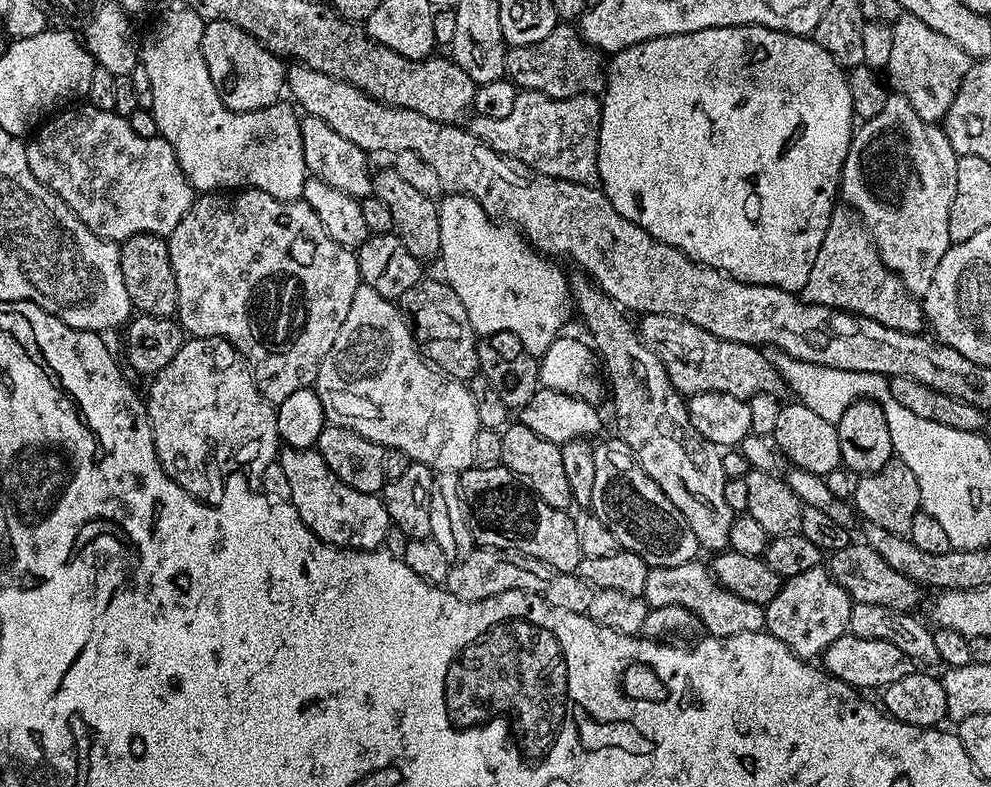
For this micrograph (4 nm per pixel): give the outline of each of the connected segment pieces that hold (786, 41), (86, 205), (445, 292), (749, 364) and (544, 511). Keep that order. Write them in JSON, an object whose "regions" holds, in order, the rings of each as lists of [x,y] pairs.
{"regions":[[[[752,22],[742,28],[711,28],[710,30],[698,30],[690,34],[678,34],[677,36],[659,36],[653,40],[642,42],[644,45],[644,88],[628,88],[628,72],[636,68],[636,64],[611,64],[606,68],[606,79],[602,89],[601,126],[597,140],[597,174],[599,176],[599,187],[610,198],[614,210],[622,214],[622,218],[632,220],[639,228],[645,228],[647,232],[658,242],[666,246],[676,248],[682,254],[686,254],[691,260],[716,268],[736,280],[747,284],[761,284],[762,286],[774,286],[787,292],[799,293],[801,288],[806,286],[806,278],[810,278],[810,270],[814,266],[814,258],[818,258],[818,250],[822,238],[826,234],[826,226],[830,226],[833,208],[838,204],[838,193],[840,190],[840,169],[846,162],[846,154],[850,150],[852,133],[854,131],[854,117],[852,115],[852,103],[850,102],[850,86],[847,75],[842,71],[840,63],[821,44],[808,36],[794,36],[790,32],[779,32],[773,28],[762,28],[759,23]]],[[[85,103],[84,108],[72,107],[76,106],[57,111],[31,133],[26,144],[30,174],[62,198],[62,202],[78,214],[81,222],[104,240],[123,242],[134,234],[168,237],[174,226],[182,222],[182,214],[190,210],[194,199],[192,184],[186,178],[170,142],[166,142],[161,135],[141,138],[130,130],[127,116],[120,116],[115,111],[98,110],[89,103]]],[[[421,279],[402,297],[402,308],[414,329],[416,343],[423,355],[441,372],[454,380],[471,382],[480,371],[478,362],[478,339],[475,330],[466,318],[466,306],[458,302],[458,294],[443,279]]],[[[653,312],[641,320],[644,320],[638,324],[641,342],[658,354],[662,366],[666,366],[670,382],[681,396],[687,398],[699,392],[721,392],[749,401],[752,396],[763,392],[780,392],[780,374],[757,345],[718,338],[710,334],[710,330],[702,330],[702,326],[694,326],[694,322],[677,316]]],[[[473,466],[460,473],[460,493],[464,495],[464,506],[470,513],[472,539],[486,548],[501,548],[507,552],[517,552],[523,556],[533,556],[546,562],[556,572],[576,572],[580,567],[580,547],[576,520],[568,517],[562,508],[547,505],[532,495],[531,491],[508,468],[482,468]]]]}

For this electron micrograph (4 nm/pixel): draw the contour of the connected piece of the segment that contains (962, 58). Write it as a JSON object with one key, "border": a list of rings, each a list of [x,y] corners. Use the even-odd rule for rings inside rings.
{"border":[[[909,12],[900,15],[891,26],[894,43],[886,69],[887,83],[895,95],[904,96],[914,106],[922,122],[939,125],[950,110],[950,102],[954,102],[954,94],[958,94],[958,86],[962,86],[962,78],[972,69],[973,57]]]}

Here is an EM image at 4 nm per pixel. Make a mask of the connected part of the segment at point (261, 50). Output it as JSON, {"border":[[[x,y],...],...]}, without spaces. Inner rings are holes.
{"border":[[[209,20],[204,25],[200,45],[202,58],[206,58],[206,70],[210,70],[210,82],[214,82],[214,90],[218,90],[218,98],[222,98],[225,108],[253,112],[281,99],[286,88],[285,61],[246,34],[246,30],[234,26],[234,22]]]}

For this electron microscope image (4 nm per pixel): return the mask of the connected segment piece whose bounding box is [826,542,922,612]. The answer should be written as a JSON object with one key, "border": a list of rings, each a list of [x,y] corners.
{"border":[[[849,542],[845,548],[827,557],[826,567],[834,582],[838,582],[855,603],[870,602],[870,606],[886,606],[899,612],[912,612],[920,604],[920,585],[906,578],[906,574],[898,574],[898,570],[893,570],[879,556],[878,550],[866,543]]]}

